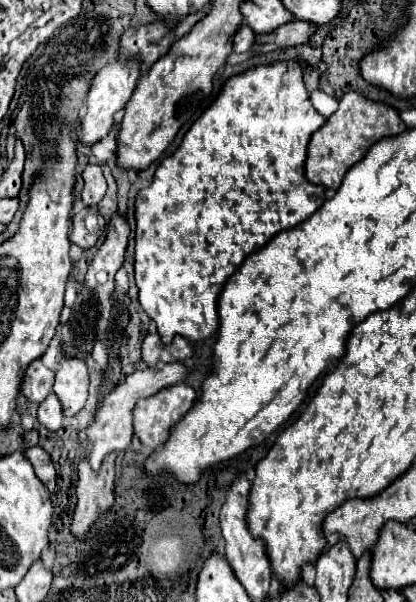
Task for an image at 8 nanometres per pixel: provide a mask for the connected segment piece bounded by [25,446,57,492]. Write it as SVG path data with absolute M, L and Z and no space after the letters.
M33 446L29 450L25 450L25 456L29 458L29 462L33 464L33 470L37 474L37 478L47 486L49 492L55 490L55 466L51 462L51 456L41 448L41 446Z

